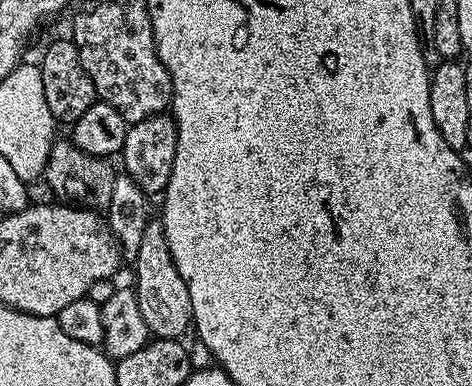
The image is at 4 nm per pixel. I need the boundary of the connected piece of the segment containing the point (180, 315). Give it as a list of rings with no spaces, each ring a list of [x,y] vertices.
[[[151,218],[147,221],[144,237],[141,238],[140,249],[133,261],[136,282],[133,289],[138,296],[139,309],[149,326],[152,337],[156,339],[180,339],[192,325],[192,303],[189,288],[177,270],[169,253],[168,242],[165,241],[163,223],[160,219]]]

